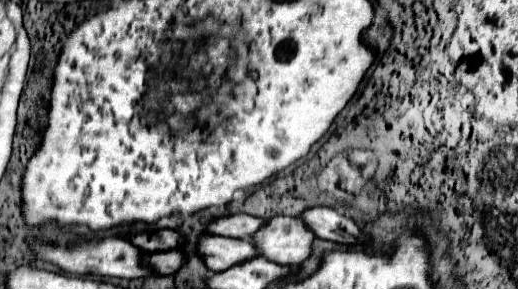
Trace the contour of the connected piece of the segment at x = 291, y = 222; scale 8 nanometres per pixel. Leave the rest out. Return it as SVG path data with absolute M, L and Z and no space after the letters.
M273 217L267 221L261 235L253 241L261 255L281 265L301 265L311 251L317 235L301 217Z

